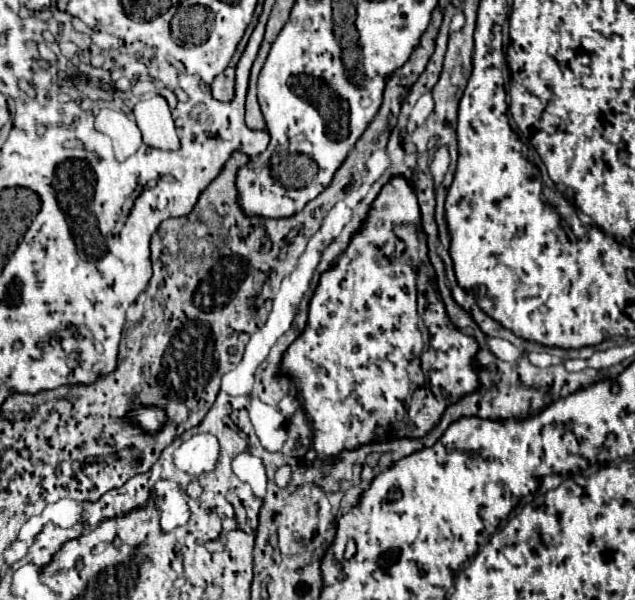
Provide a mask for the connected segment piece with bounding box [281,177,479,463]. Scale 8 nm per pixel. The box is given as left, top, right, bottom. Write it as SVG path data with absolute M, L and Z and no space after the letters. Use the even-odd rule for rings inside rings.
M393 177L381 189L363 231L351 239L339 265L323 273L309 305L307 327L283 357L281 371L297 383L297 397L303 399L305 415L315 427L311 451L303 459L305 463L321 455L339 455L341 449L355 449L361 443L381 441L389 435L413 435L415 423L423 425L419 427L423 431L419 433L421 437L439 421L451 397L463 397L479 387L473 365L477 343L449 325L445 305L435 291L425 239L419 257L413 257L413 253L407 253L407 245L395 235L397 227L417 223L419 205L413 189L403 177ZM421 275L429 277L429 293L433 293L433 301L423 313L423 323L429 329L427 351L423 351L417 313L417 277ZM439 331L441 335L437 335ZM413 357L421 359L425 377L431 385L441 387L445 395L437 399L427 389L417 389L421 393L417 409L409 413L405 409L405 399L409 397L407 365ZM423 391L427 391L427 403L419 401L425 395Z

